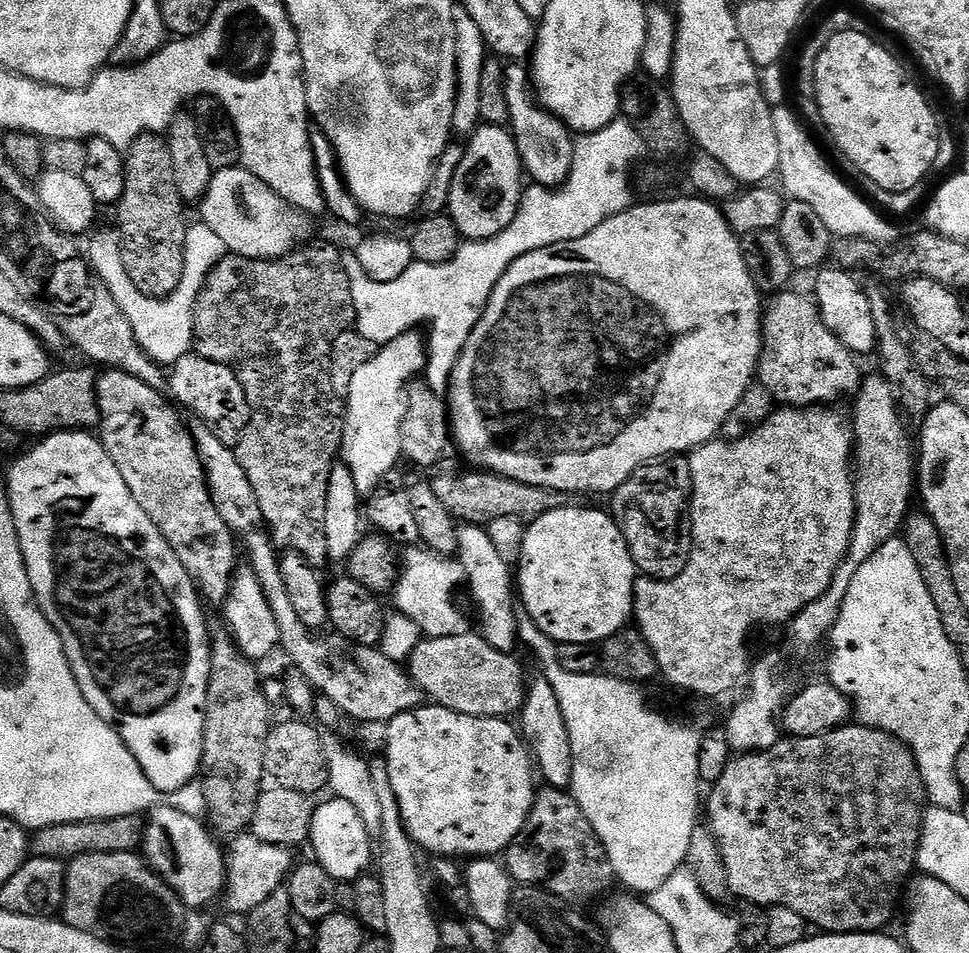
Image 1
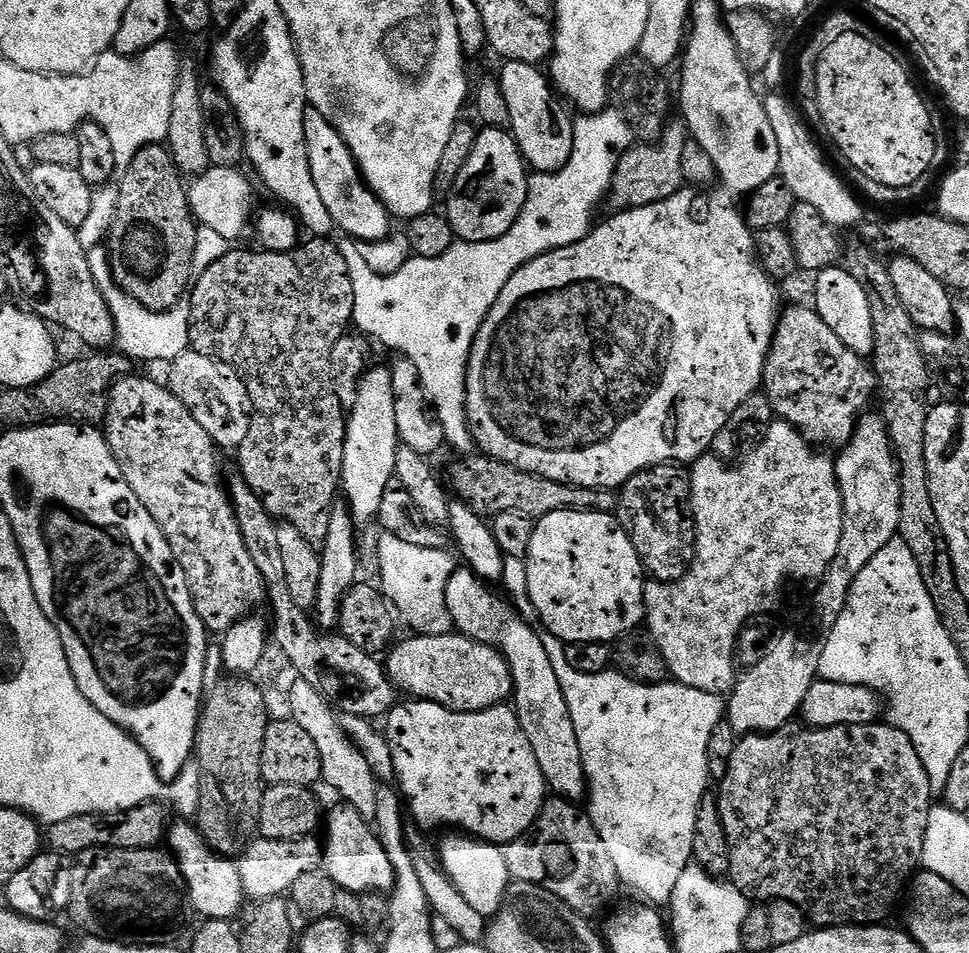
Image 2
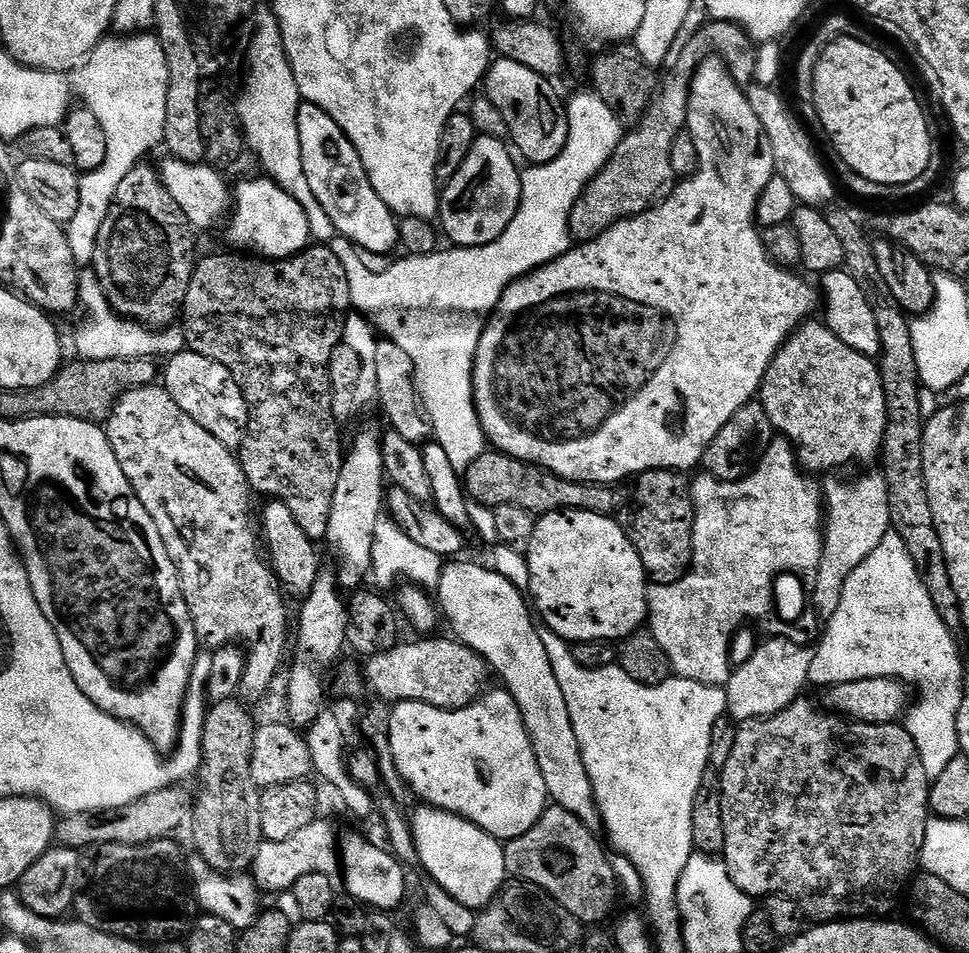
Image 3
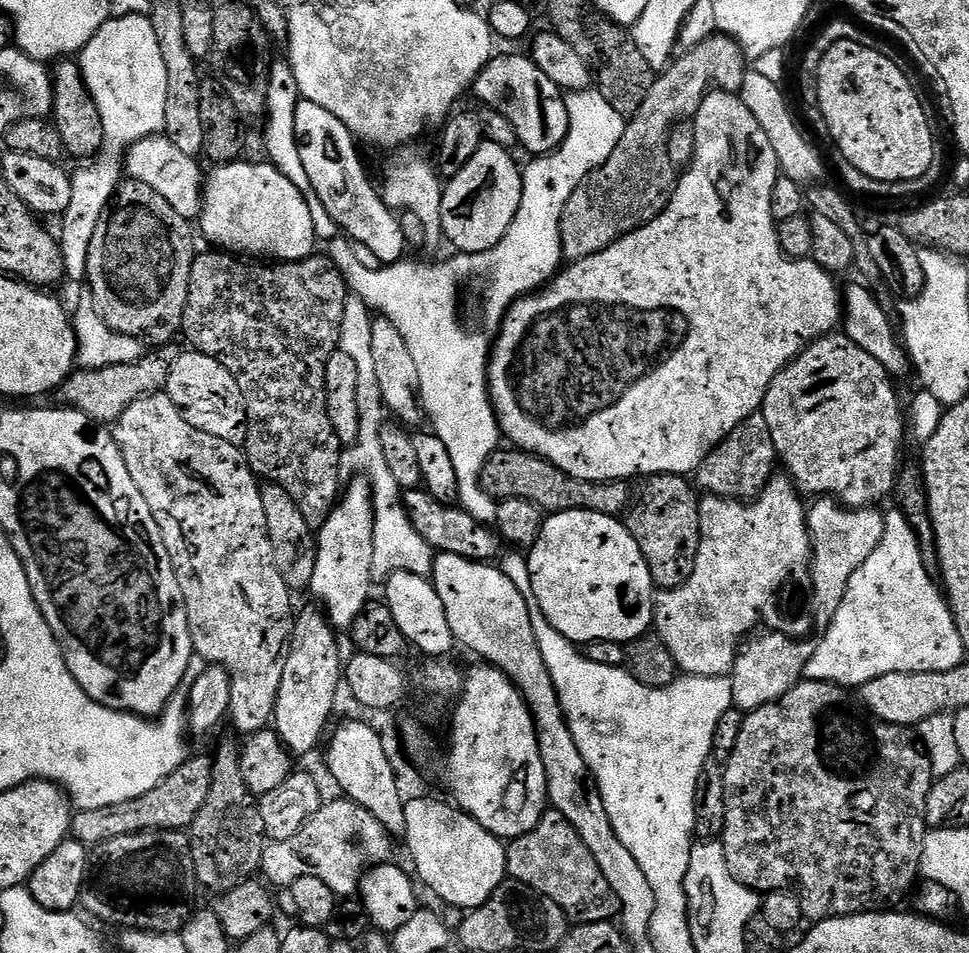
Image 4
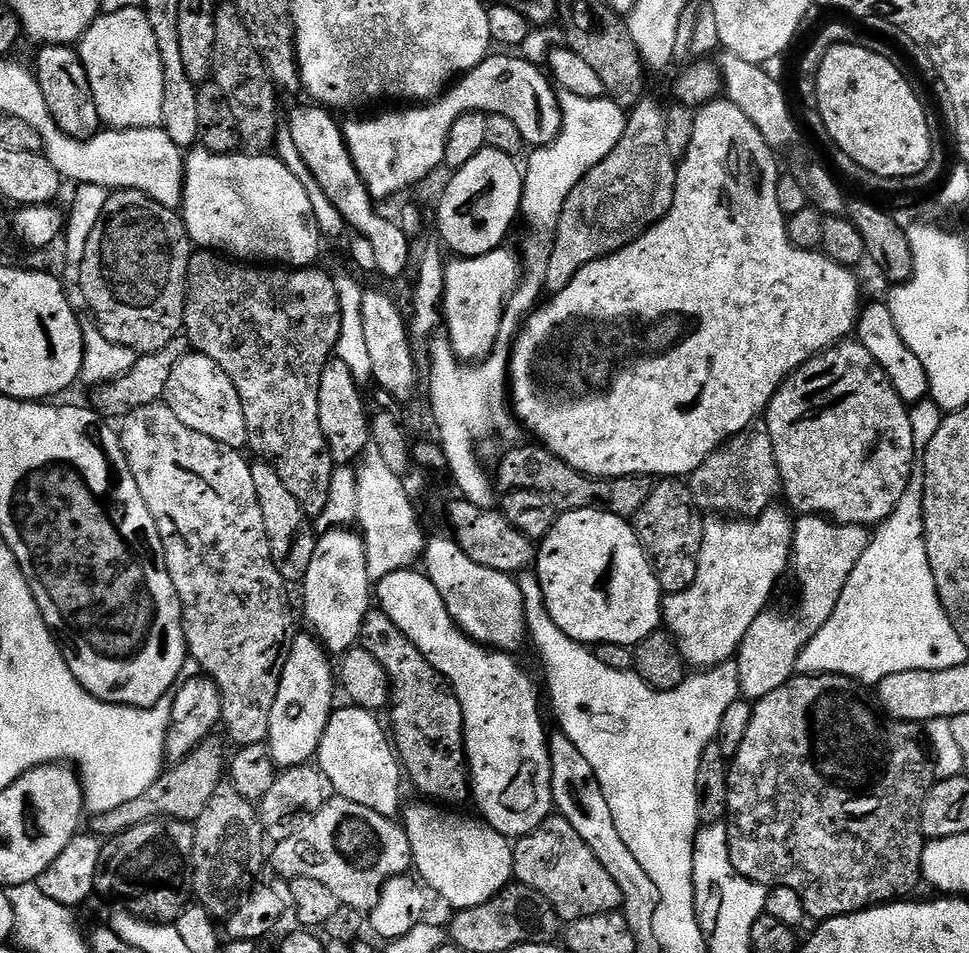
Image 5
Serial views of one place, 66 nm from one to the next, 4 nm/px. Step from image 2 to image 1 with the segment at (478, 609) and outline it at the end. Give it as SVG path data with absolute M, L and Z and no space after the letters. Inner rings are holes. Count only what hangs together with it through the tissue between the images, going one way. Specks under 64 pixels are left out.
M539 678L527 685L524 704L518 713L518 727L528 745L535 767L544 775L543 783L550 788L567 789L572 782L572 746L570 730L558 694L547 678Z

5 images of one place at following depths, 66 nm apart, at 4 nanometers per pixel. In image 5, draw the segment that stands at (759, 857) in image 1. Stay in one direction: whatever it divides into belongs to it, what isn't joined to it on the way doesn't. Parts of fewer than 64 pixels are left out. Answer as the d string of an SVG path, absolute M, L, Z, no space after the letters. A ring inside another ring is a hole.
M819 674L793 675L792 679L788 680L782 686L778 686L778 688L770 694L766 694L766 698L755 701L755 703L752 704L752 717L750 718L750 726L746 729L746 738L742 738L742 746L738 746L738 754L731 757L728 770L726 823L728 826L730 862L734 862L734 870L738 870L738 874L742 874L742 878L746 878L750 882L763 884L765 889L771 890L778 887L789 887L790 890L794 890L794 893L798 894L798 898L801 899L805 913L813 915L819 922L833 920L836 916L849 916L855 912L862 912L865 908L875 908L877 904L886 904L903 897L905 893L907 893L904 891L907 890L908 883L912 880L912 875L917 875L918 865L920 863L922 837L918 831L918 817L920 814L920 804L924 801L924 794L930 787L930 779L928 780L928 772L930 776L930 756L929 753L927 756L927 754L920 749L919 744L922 728L919 724L907 724L905 720L893 720L887 715L881 714L878 711L877 705L873 703L870 696L870 701L868 701L868 696L864 692L867 692L865 685L861 684L859 680L850 679L848 676L822 676Z

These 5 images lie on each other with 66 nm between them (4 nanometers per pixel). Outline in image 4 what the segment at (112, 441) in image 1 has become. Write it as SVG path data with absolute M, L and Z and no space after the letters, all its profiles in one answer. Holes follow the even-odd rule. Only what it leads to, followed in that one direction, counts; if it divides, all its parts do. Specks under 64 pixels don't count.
M156 392L146 398L138 398L111 425L110 431L118 450L122 454L122 462L126 462L126 470L130 470L130 478L134 478L134 486L138 486L138 494L146 498L146 506L150 506L150 514L154 514L154 522L158 522L158 530L162 534L162 542L166 542L166 550L170 554L170 562L174 566L174 574L178 578L178 586L182 590L182 598L186 606L186 618L190 626L192 651L197 657L204 659L205 665L217 664L228 671L230 678L230 706L227 719L243 734L263 732L273 723L276 714L278 686L282 686L282 670L286 666L286 658L292 641L292 631L296 621L296 612L292 608L294 593L282 582L282 574L278 574L278 566L274 566L274 546L270 546L270 538L266 530L266 510L262 510L261 485L248 465L248 457L244 455L241 445L231 444L222 438L214 438L214 434L206 434L190 422L174 406L172 399L164 392Z

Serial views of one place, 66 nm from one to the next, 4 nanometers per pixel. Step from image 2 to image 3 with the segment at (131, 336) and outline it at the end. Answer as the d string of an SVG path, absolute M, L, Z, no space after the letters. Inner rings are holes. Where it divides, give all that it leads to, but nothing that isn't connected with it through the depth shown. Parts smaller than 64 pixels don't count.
M88 270L81 271L78 289L78 304L88 317L76 332L76 353L82 360L109 360L110 358L167 358L185 351L184 334L179 327L169 326L163 330L153 330L147 324L137 324L112 310L112 305L104 295L98 278Z

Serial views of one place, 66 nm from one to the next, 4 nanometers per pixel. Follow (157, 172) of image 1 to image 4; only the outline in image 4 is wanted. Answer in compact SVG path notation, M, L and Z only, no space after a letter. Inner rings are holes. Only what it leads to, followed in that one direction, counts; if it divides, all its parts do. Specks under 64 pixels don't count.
M128 178L116 187L116 195L102 214L94 238L90 238L90 254L86 258L87 291L102 322L106 322L112 332L126 334L148 346L170 344L177 339L175 336L181 335L190 290L190 270L198 255L198 248L192 245L192 228L189 220L182 218L162 194L150 190L146 182Z

